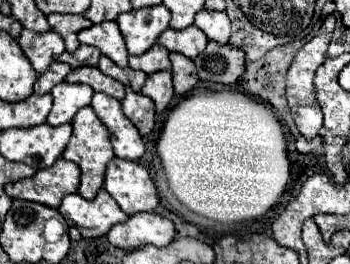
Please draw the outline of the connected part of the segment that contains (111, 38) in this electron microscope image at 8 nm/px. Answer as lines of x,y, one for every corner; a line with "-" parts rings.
116,21
98,23
98,25
92,25
90,29
80,31
78,33
78,41
82,45
92,45
92,47
100,49
102,55
110,57
120,67
128,65
126,43
124,43
124,37
122,37

